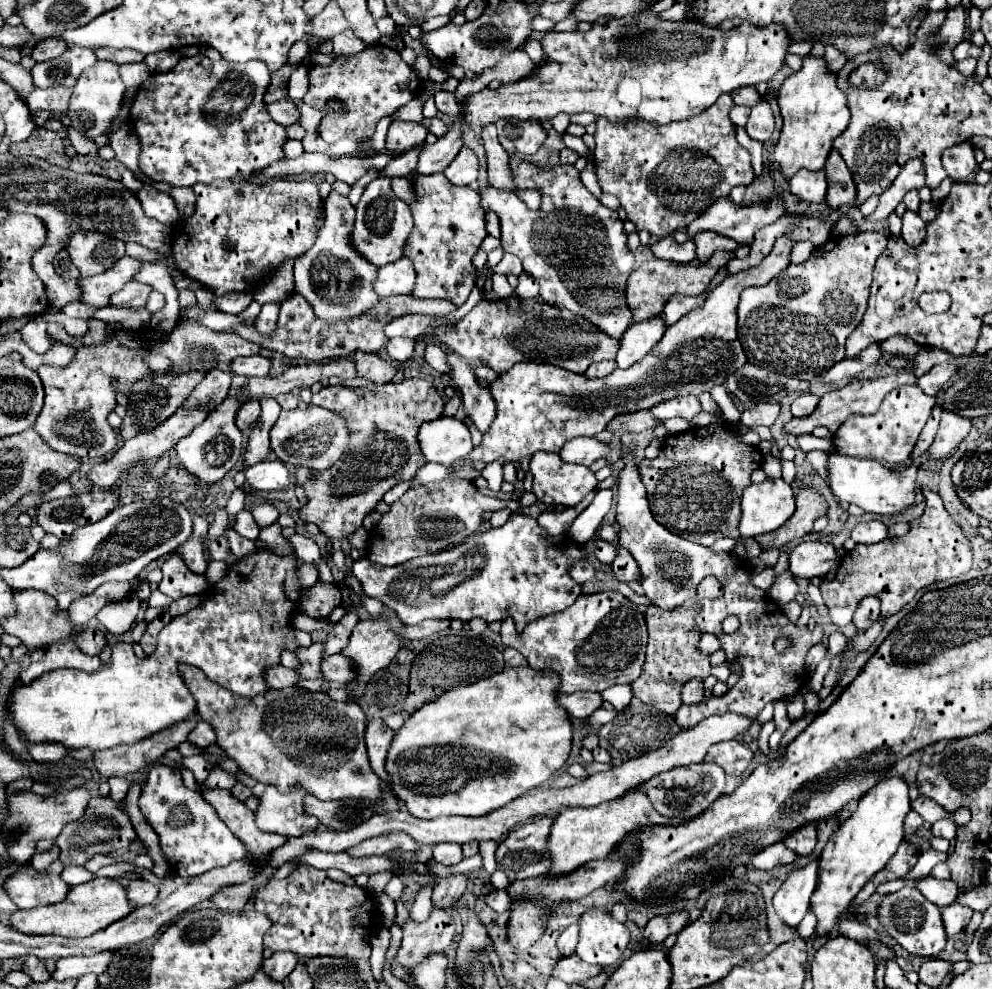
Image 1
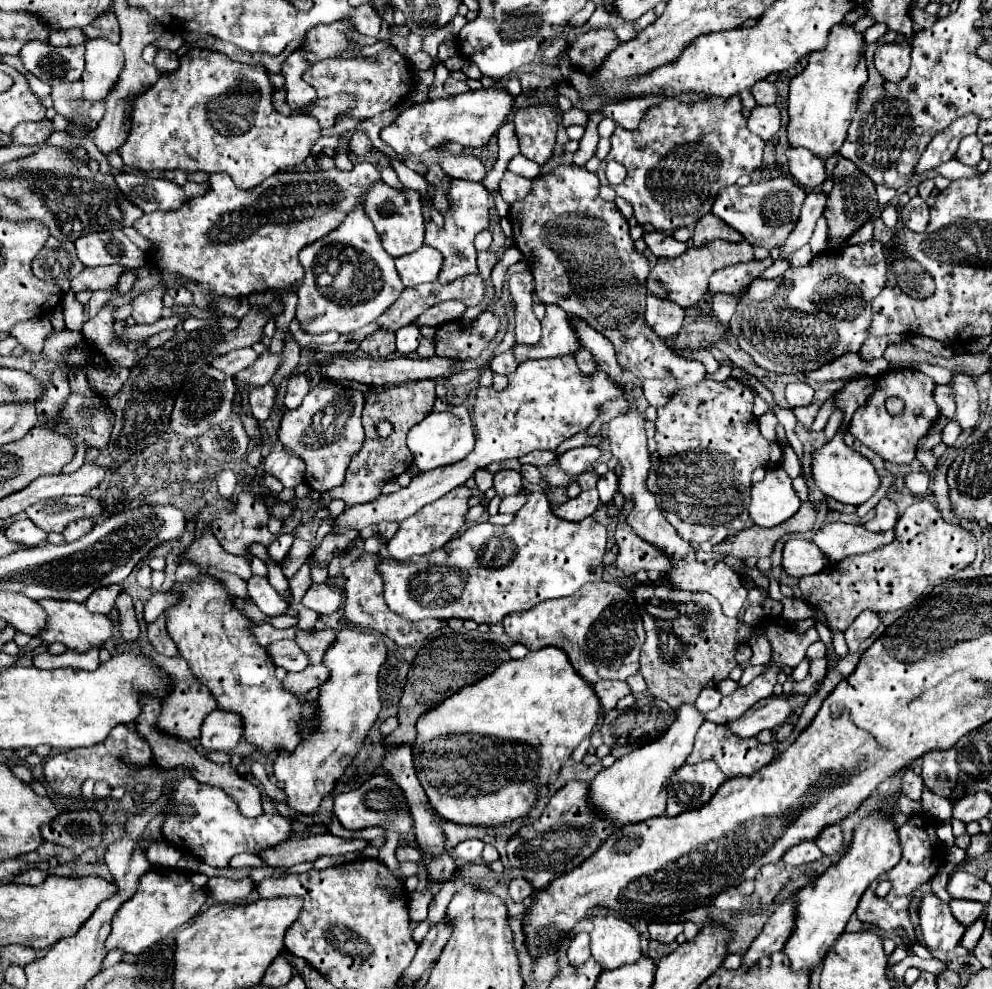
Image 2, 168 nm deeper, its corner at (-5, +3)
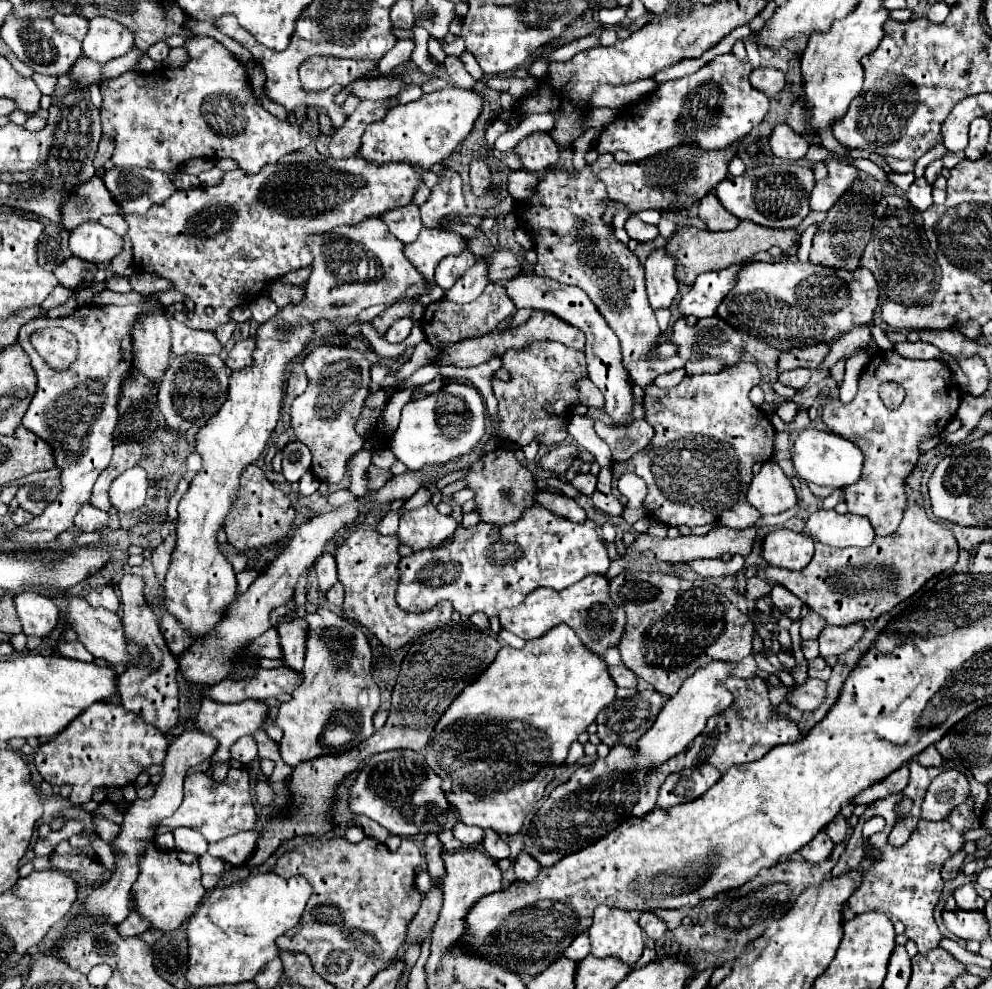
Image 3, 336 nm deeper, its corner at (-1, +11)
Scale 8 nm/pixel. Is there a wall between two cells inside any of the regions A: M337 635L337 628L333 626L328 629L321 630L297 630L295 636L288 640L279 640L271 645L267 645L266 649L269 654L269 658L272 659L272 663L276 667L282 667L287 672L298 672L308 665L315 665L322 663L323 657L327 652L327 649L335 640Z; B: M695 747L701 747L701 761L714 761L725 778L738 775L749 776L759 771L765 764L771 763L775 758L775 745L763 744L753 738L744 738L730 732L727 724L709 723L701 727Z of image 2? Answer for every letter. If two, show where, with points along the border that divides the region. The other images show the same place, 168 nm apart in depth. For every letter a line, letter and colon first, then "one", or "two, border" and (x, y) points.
A: two, border (291, 640), (294, 640), (307, 655), (309, 663)
B: one

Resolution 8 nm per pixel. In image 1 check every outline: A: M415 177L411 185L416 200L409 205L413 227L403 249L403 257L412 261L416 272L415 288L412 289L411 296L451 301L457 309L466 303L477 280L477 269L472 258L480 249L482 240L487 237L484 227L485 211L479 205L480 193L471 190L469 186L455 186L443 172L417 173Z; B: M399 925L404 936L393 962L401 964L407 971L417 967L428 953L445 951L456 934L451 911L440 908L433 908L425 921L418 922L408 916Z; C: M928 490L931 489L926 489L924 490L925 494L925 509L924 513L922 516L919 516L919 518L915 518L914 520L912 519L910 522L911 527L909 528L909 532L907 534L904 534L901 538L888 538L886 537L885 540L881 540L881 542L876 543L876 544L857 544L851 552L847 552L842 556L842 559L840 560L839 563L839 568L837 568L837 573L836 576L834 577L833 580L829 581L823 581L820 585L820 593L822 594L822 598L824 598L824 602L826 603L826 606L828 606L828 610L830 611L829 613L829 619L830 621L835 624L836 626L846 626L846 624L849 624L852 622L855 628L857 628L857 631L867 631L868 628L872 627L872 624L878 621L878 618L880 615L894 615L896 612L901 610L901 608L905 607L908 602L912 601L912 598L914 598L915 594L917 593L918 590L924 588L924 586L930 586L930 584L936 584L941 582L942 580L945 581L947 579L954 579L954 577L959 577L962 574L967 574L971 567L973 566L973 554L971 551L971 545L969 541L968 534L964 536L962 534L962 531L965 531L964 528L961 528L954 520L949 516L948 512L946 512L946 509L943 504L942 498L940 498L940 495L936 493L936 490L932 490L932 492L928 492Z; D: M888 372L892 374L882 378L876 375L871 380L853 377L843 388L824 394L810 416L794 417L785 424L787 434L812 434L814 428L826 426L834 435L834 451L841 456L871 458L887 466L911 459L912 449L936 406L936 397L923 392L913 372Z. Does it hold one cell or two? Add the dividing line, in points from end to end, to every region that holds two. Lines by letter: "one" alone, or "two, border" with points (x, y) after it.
A: one
B: one
C: two, border (881, 614), (879, 599), (875, 595), (866, 595), (857, 604), (851, 621)
D: two, border (917, 385), (895, 387), (883, 398), (873, 413), (851, 414), (834, 433)

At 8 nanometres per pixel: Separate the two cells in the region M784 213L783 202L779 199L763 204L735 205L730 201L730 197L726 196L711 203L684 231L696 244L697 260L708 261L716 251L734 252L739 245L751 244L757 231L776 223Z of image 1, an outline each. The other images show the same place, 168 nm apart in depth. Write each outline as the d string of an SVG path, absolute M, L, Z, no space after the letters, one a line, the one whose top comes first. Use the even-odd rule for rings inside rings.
M726 196L711 203L709 207L702 211L701 215L697 216L696 220L688 224L684 231L689 237L696 236L700 232L714 232L721 234L721 236L728 236L729 239L736 241L739 245L749 245L757 231L768 227L769 224L776 223L776 220L781 219L784 213L783 202L779 199L763 204L735 205L730 201L730 197Z
M700 232L696 236L691 237L693 243L696 244L697 260L708 261L716 251L731 251L734 252L739 244L731 240L728 236L721 236L714 232Z

